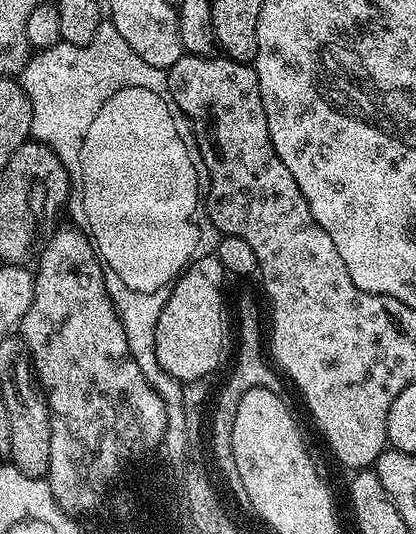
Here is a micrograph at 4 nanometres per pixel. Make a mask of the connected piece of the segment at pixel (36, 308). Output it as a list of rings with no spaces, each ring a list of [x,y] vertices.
[[[83,228],[60,229],[48,242],[39,250],[40,266],[35,266],[34,276],[34,299],[30,303],[30,311],[21,319],[18,326],[18,337],[26,350],[32,367],[35,380],[42,390],[43,396],[48,403],[48,416],[50,417],[50,467],[46,478],[48,486],[54,491],[54,499],[60,504],[65,513],[71,515],[75,510],[90,509],[99,501],[100,492],[103,492],[104,485],[112,479],[113,473],[120,469],[121,461],[126,461],[137,454],[146,455],[146,450],[153,449],[158,440],[166,431],[166,407],[158,395],[158,391],[152,389],[150,383],[146,383],[146,375],[142,375],[142,367],[134,363],[134,355],[128,353],[126,343],[126,331],[122,327],[120,317],[116,314],[114,303],[108,294],[106,287],[106,269],[98,256],[96,246],[90,240],[89,234]]]

